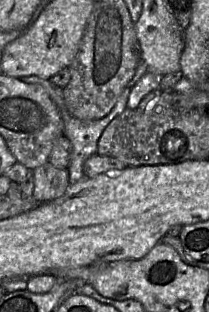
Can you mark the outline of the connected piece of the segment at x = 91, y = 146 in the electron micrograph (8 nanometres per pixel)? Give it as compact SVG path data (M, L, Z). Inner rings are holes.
M36 75L19 79L27 83L40 84L58 107L64 122L64 136L71 143L69 181L71 184L81 181L85 178L83 171L85 161L97 154L98 141L106 126L127 108L127 100L132 88L124 89L113 109L105 117L99 120L82 121L70 114L64 101L63 89L53 85L50 79L42 79Z

